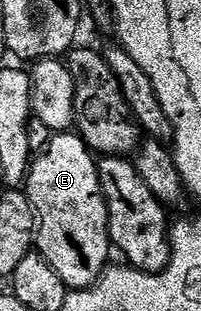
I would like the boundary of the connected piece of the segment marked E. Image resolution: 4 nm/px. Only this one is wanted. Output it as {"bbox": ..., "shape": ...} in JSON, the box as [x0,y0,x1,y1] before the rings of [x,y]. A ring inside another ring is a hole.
{"bbox":[27,133,110,289],"shape":[[[57,133],[49,140],[43,153],[32,160],[27,176],[27,194],[33,203],[34,211],[39,213],[35,232],[35,247],[48,261],[51,269],[63,277],[65,286],[70,289],[89,287],[110,266],[109,226],[107,225],[107,201],[99,185],[98,160],[94,152],[76,133]]]}

